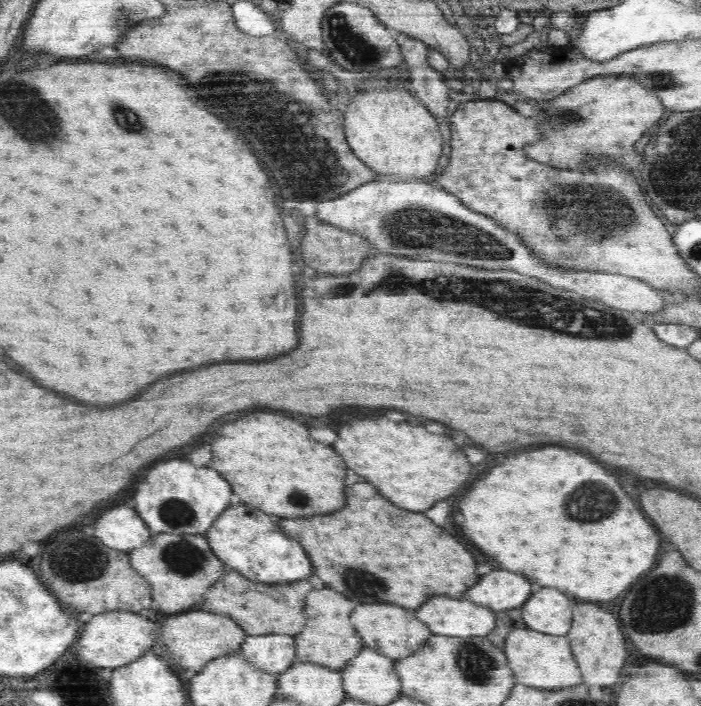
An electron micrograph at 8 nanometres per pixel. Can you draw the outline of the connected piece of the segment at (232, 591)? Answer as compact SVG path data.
M236 570L222 576L206 594L200 604L204 604L202 610L206 612L214 612L214 614L230 614L230 619L237 622L247 636L258 636L260 634L288 634L295 636L304 630L306 620L304 620L304 606L306 606L306 594L312 592L314 586L310 580L300 580L294 584L280 584L280 586L266 586L266 583L254 584L246 578L242 578L242 574L238 574Z

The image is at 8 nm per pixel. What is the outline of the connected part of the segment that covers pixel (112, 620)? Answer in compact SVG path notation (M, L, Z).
M110 610L110 612L94 614L78 638L78 648L80 648L78 654L88 662L98 664L100 668L124 666L138 660L142 654L146 654L152 648L158 630L160 628L154 622L142 618L139 613Z

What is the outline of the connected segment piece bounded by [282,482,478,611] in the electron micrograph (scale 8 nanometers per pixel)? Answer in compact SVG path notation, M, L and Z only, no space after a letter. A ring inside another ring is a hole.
M368 482L346 488L346 500L348 504L334 514L282 520L282 530L304 546L308 558L312 560L314 574L336 592L360 604L386 602L416 611L432 596L465 598L466 590L470 590L478 582L474 556L452 534L436 526L430 518L390 504Z

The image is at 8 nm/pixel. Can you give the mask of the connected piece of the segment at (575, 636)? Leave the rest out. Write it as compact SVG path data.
M578 604L572 608L574 616L570 630L568 630L568 641L578 668L584 676L586 684L598 684L598 686L612 686L620 678L620 670L626 662L626 644L624 634L620 630L620 624L616 616L604 608L598 608L596 604Z

